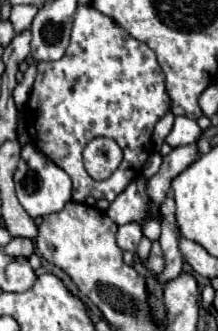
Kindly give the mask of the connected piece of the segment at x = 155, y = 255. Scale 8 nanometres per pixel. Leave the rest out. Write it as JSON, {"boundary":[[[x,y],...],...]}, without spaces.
{"boundary":[[[153,242],[153,248],[151,248],[151,254],[149,258],[143,262],[147,270],[151,272],[161,272],[161,266],[163,266],[163,258],[161,258],[161,248],[159,248],[159,242]]]}

